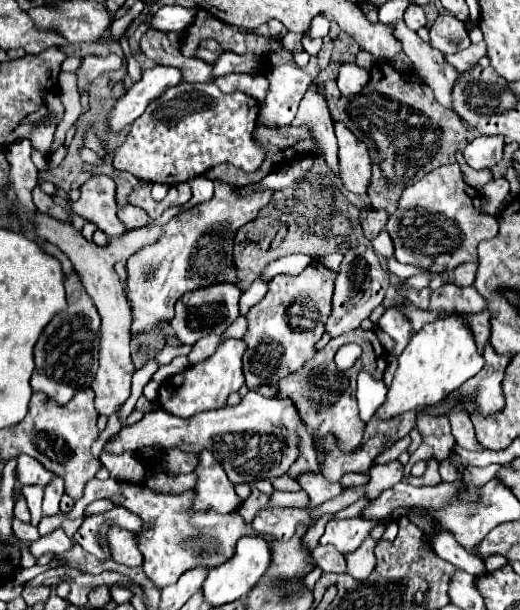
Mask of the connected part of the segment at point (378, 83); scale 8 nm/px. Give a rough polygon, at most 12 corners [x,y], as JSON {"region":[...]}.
{"region":[[376,62],[354,96],[332,118],[368,146],[368,196],[404,188],[468,146],[460,118],[412,72]]}

